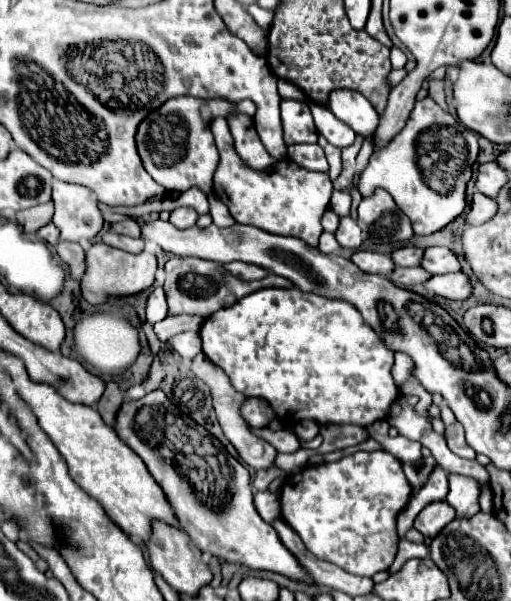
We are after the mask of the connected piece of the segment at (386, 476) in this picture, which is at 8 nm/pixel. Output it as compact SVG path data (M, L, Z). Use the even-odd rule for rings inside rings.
M358 451L334 463L308 465L300 473L288 475L280 489L282 519L300 535L306 549L322 561L328 561L348 573L372 577L378 571L386 571L394 563L398 551L396 517L410 501L412 487L406 481L402 463L388 451Z

